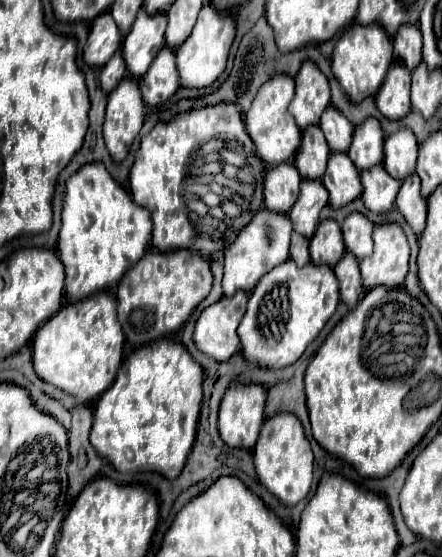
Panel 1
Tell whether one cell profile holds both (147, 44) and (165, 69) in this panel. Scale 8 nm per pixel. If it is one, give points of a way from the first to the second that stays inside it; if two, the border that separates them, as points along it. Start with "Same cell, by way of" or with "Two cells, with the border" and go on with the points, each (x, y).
Two cells, with the border (138, 79), (144, 78), (156, 56), (160, 54), (161, 49), (164, 49), (164, 46)

